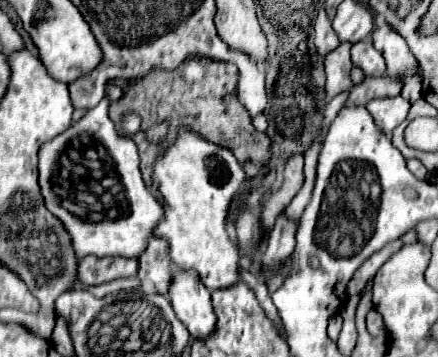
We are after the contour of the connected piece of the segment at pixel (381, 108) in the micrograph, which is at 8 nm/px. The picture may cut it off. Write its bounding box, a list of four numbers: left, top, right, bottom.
[367,97,411,135]

